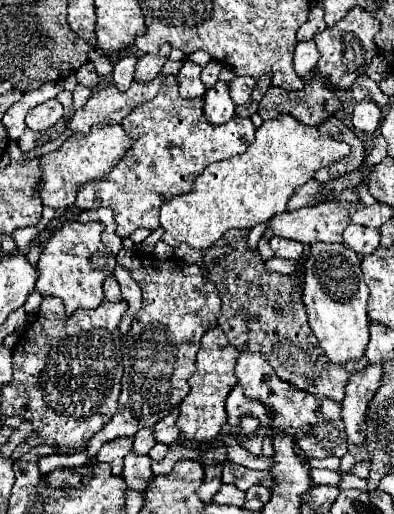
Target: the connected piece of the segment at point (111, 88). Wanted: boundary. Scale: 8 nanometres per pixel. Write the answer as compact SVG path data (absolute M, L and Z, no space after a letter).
M156 76L152 82L132 80L126 92L120 92L116 84L108 84L100 90L94 90L90 100L82 110L76 110L68 120L68 128L74 132L88 134L92 124L102 122L120 122L130 110L152 100L162 86L162 76Z

